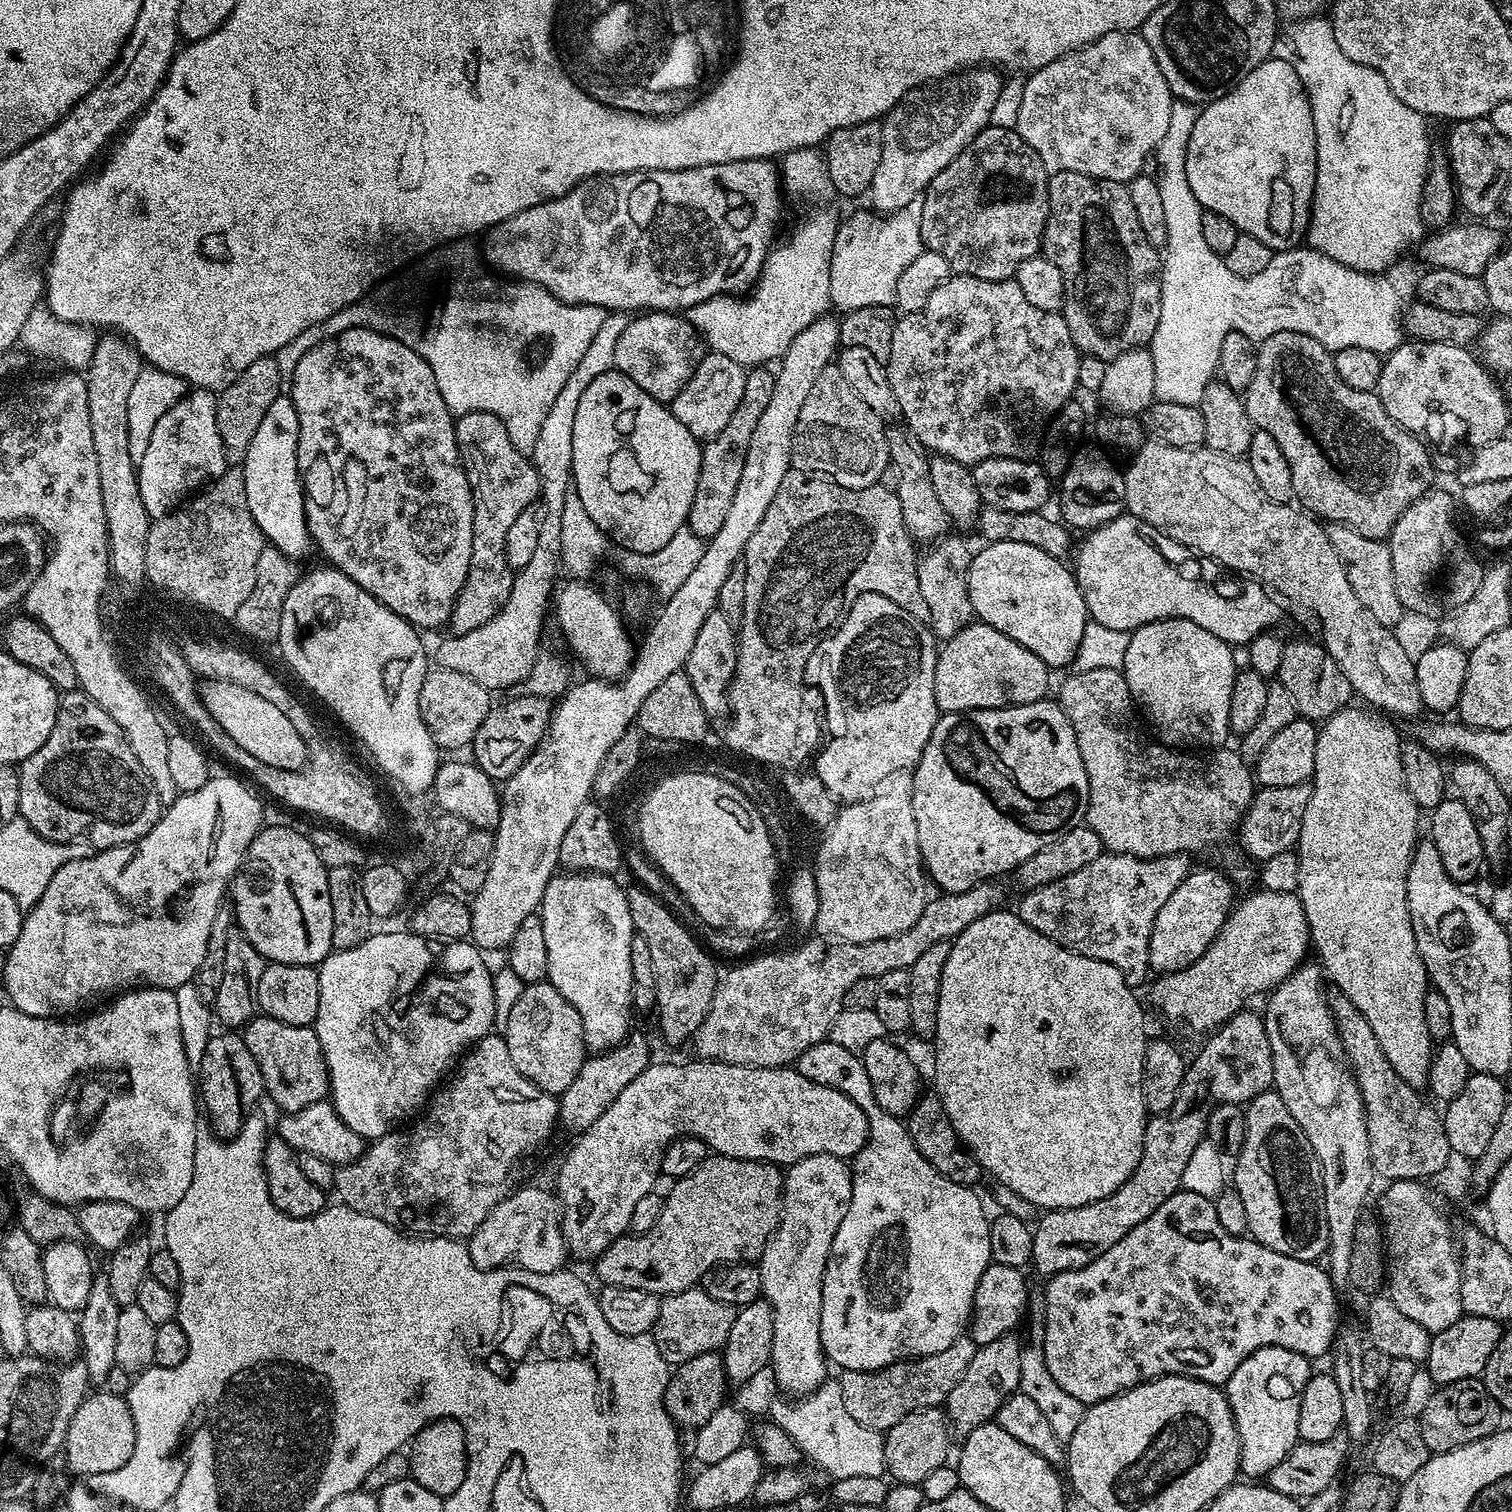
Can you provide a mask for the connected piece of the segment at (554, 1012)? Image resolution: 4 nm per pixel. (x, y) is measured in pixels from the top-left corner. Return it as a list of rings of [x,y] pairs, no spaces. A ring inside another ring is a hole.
[[[545,982],[527,985],[522,996],[507,1009],[506,1014],[508,1021],[504,1024],[502,1035],[506,1042],[506,1050],[510,1050],[510,1062],[514,1062],[520,1073],[542,1090],[553,1094],[565,1092],[570,1082],[578,1078],[578,1070],[582,1070],[586,1059],[582,1018],[578,1018],[578,1010],[574,1010],[574,1006],[570,1006],[570,1002],[566,1002],[562,994],[558,994],[553,984]]]

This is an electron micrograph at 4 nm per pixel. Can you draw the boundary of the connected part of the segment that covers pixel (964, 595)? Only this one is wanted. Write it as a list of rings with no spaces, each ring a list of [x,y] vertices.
[[[949,534],[933,543],[928,552],[916,561],[918,566],[918,590],[922,590],[922,602],[930,606],[930,625],[933,636],[937,641],[943,642],[954,638],[958,630],[973,623],[974,613],[970,602],[968,589],[968,567],[972,561],[973,549],[968,549],[964,540],[959,540],[955,534]]]

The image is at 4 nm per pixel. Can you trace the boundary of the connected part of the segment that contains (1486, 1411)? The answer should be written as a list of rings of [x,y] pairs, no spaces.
[[[1483,1379],[1459,1380],[1437,1387],[1435,1391],[1418,1413],[1422,1439],[1429,1453],[1449,1452],[1458,1446],[1478,1442],[1478,1438],[1486,1438],[1501,1427],[1502,1410],[1498,1402],[1494,1402],[1490,1390],[1486,1390]]]

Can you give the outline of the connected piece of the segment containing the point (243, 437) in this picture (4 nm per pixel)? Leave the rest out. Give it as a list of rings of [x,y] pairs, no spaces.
[[[270,355],[250,362],[250,366],[242,370],[239,378],[219,393],[216,402],[216,425],[222,438],[224,457],[228,459],[229,465],[243,465],[246,450],[250,450],[250,441],[254,439],[262,418],[266,418],[266,410],[270,410],[270,406],[274,406],[274,402],[282,395],[280,387],[282,381],[278,374],[278,362],[275,355]]]

